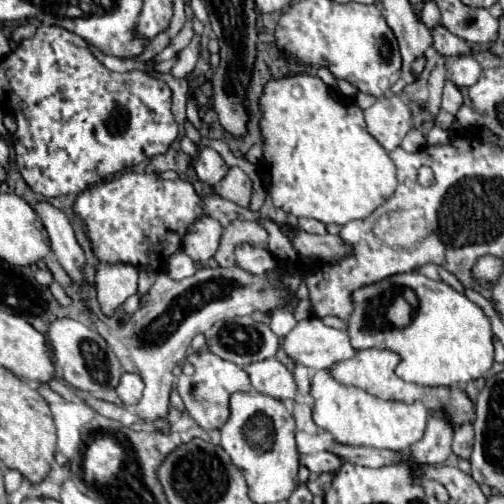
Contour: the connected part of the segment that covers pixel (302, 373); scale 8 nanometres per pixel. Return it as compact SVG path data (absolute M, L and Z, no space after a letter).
M296 366L296 370L294 370L294 378L296 378L296 386L298 386L298 392L302 394L302 396L306 396L308 392L310 392L310 372L308 372L308 368L304 368L304 366Z

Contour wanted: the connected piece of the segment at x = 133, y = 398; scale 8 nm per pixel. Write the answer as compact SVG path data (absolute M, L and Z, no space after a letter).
M124 372L120 384L116 386L116 394L120 396L124 406L134 406L140 400L142 390L144 390L144 382L140 374L130 374L130 372Z

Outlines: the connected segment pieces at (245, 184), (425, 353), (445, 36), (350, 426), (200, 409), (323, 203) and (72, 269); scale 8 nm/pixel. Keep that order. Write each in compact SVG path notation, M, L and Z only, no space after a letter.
M230 168L228 174L214 186L214 192L238 206L248 206L250 204L250 196L252 196L252 182L250 178L238 168Z
M406 272L392 278L392 284L408 286L418 296L418 310L412 322L406 328L370 328L366 320L368 302L376 298L376 292L384 288L384 284L362 286L352 292L354 310L346 320L346 332L356 350L362 348L388 348L400 356L400 364L396 366L396 374L404 382L412 382L418 386L462 386L470 380L482 378L488 374L494 362L494 346L492 346L492 328L486 314L470 302L464 294L452 290L444 282L430 280L420 272Z
M438 26L438 28L432 32L432 36L434 36L434 48L436 48L442 56L468 56L468 54L472 52L472 46L470 46L466 40L454 36L454 34L448 32L444 26Z
M318 370L312 378L314 422L330 432L336 442L352 446L372 446L402 452L424 436L428 410L422 402L406 404L394 400L380 400L356 386L336 382L328 370Z
M198 350L196 354L190 354L186 358L186 362L182 364L182 374L178 376L176 390L178 390L180 398L184 400L188 414L198 422L198 426L222 428L224 422L228 420L230 394L236 390L248 392L250 380L248 380L248 374L244 372L244 368L240 368L228 360L222 360L220 356L212 354L210 350Z
M294 76L294 78L280 78L280 80L270 80L266 86L264 86L264 94L260 98L260 104L262 104L262 122L260 122L260 128L262 128L262 138L264 138L264 160L268 164L268 170L270 170L270 182L268 182L268 194L272 196L272 202L274 206L282 208L286 214L294 214L294 216L308 216L308 218L314 218L314 220L320 220L322 224L346 224L350 220L358 220L358 218L366 218L370 216L380 204L384 204L396 190L396 166L392 162L392 158L388 156L388 152L370 136L370 132L366 130L366 122L364 122L364 114L362 110L358 108L358 112L348 112L346 104L334 100L328 96L328 88L326 84L316 78L316 76Z
M46 200L36 202L34 210L40 216L42 224L46 226L46 232L50 236L50 246L52 246L56 260L62 264L62 268L68 272L70 278L82 280L82 266L86 258L84 258L80 244L76 242L72 224L66 218L66 214Z

